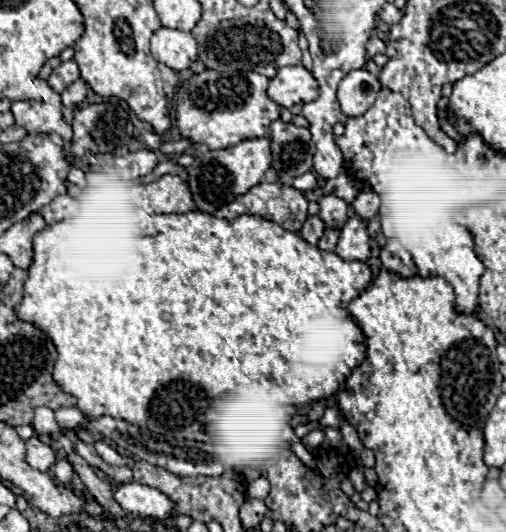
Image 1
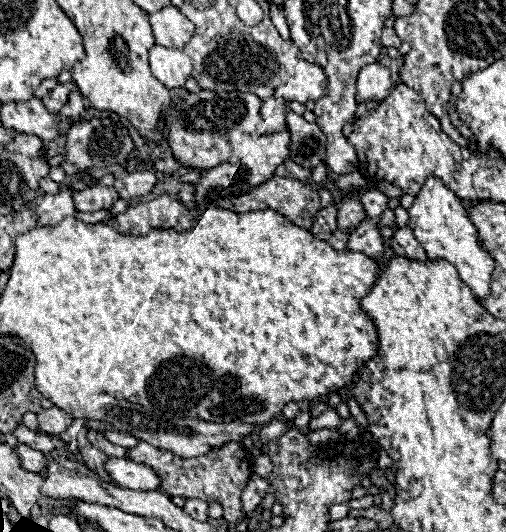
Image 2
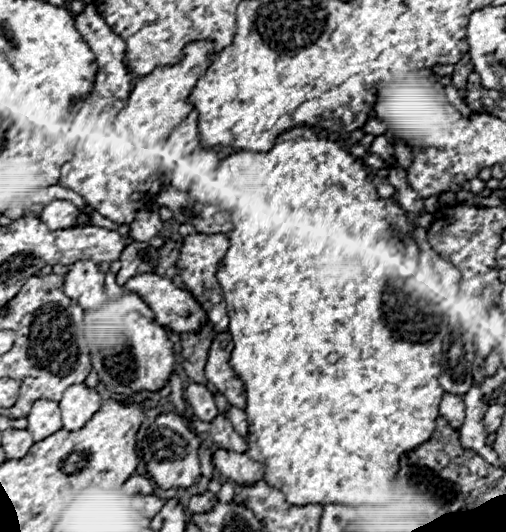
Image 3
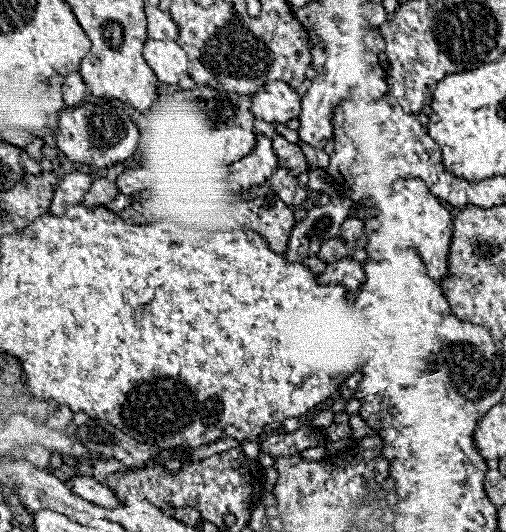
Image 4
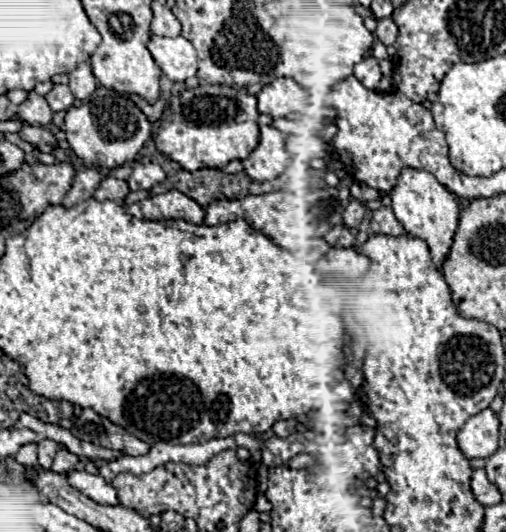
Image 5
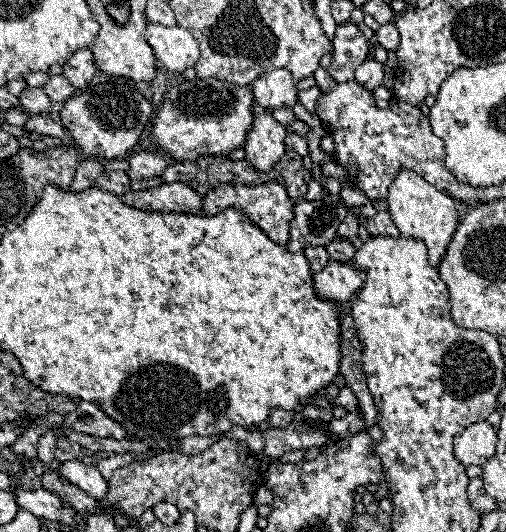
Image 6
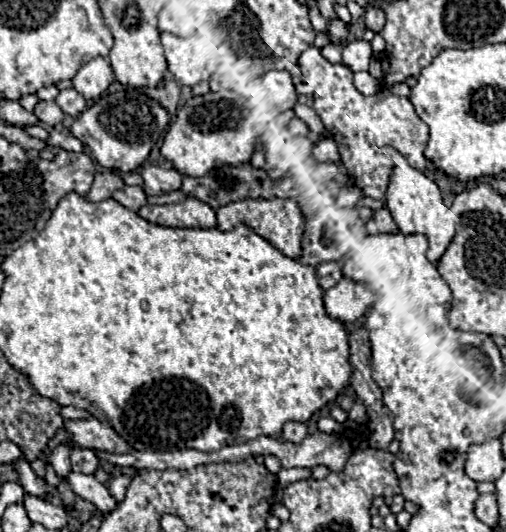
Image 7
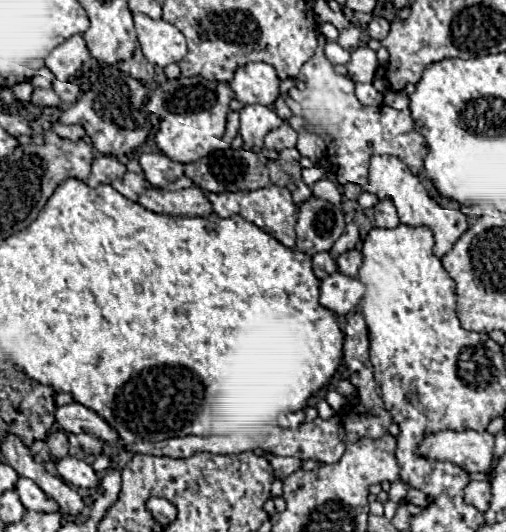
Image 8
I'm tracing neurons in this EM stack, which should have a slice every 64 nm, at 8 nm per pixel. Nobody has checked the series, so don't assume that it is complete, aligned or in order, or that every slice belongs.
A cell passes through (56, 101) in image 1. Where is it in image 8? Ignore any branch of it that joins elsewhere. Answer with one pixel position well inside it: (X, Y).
(46, 98)

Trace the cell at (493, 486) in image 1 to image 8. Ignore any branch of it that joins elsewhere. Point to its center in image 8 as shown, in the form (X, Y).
(479, 494)

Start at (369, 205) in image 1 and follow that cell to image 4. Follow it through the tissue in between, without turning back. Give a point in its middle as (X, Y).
(351, 231)

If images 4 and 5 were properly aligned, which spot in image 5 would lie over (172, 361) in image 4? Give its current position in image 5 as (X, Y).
(181, 358)

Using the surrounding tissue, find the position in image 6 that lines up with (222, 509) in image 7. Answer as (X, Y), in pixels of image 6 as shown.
(208, 494)

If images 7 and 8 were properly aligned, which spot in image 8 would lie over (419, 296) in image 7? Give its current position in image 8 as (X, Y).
(428, 295)

